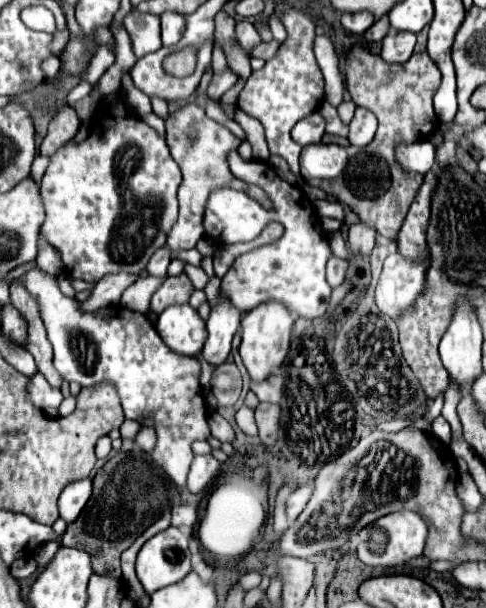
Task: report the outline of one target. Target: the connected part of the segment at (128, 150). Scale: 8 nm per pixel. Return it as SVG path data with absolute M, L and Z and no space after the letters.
M117 93L117 95L109 95L105 101L103 101L103 107L101 111L107 111L107 117L109 117L109 123L103 125L103 127L97 127L91 131L91 135L81 141L81 143L75 143L75 141L67 141L63 147L59 147L51 157L49 157L49 165L47 165L47 171L43 175L43 183L41 183L41 197L43 197L43 207L45 207L45 223L43 223L43 233L47 237L47 241L61 253L61 259L63 259L63 267L65 271L69 273L69 277L73 279L83 279L87 283L99 283L103 277L107 275L115 275L115 273L133 273L133 275L141 275L145 271L145 265L149 263L151 255L161 249L165 245L165 239L167 239L167 231L171 229L171 223L175 221L175 211L177 211L177 189L179 189L179 183L181 183L181 171L179 171L179 165L173 161L171 153L169 153L169 147L165 143L165 137L159 135L153 127L149 127L145 121L137 119L137 115L133 111L127 109L123 97Z

